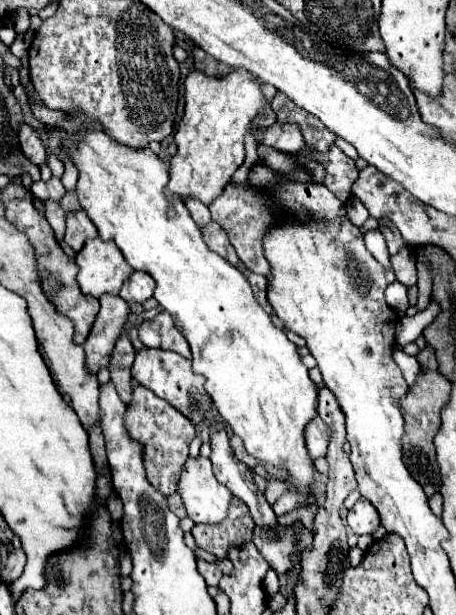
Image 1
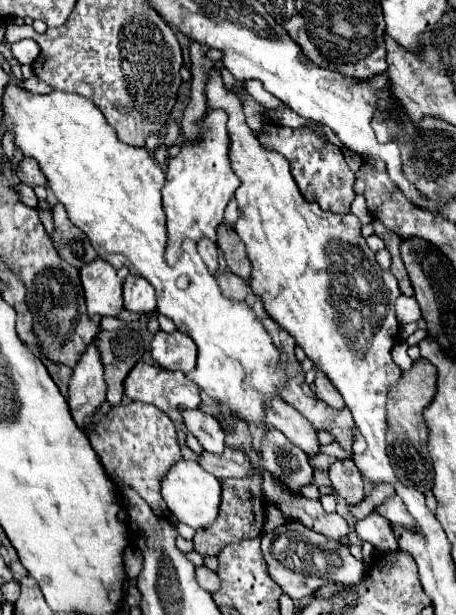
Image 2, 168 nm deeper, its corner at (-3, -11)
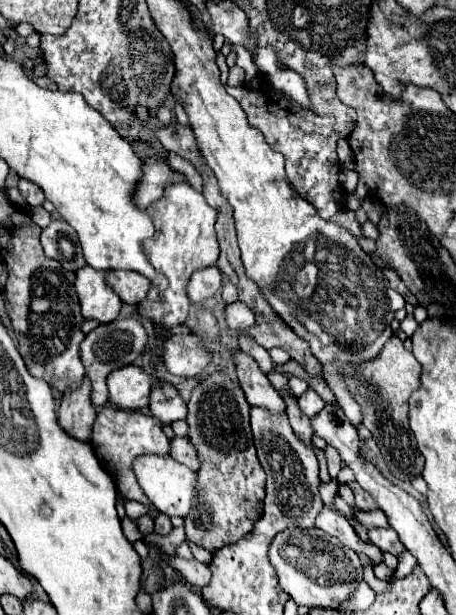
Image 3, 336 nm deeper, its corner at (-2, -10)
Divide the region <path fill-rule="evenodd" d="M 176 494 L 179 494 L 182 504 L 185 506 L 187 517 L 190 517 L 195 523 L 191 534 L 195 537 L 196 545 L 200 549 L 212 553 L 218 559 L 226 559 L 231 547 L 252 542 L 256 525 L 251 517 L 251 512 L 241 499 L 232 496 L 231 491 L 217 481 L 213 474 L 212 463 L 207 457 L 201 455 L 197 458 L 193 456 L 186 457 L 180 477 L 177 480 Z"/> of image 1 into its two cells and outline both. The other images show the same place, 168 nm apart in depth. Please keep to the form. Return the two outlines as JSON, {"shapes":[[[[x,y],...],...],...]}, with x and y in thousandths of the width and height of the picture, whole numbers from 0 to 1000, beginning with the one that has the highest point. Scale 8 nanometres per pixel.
{"shapes":[[[[441,740],[432,745],[408,743],[395,776],[388,780],[386,803],[393,803],[399,820],[406,823],[410,841],[417,841],[428,852],[467,854],[485,850],[498,841],[509,811],[507,798],[480,785],[467,771],[463,750]]],[[[509,807],[493,846],[467,854],[428,852],[419,868],[439,893],[496,909],[507,889],[553,881],[559,855],[542,821]]]]}

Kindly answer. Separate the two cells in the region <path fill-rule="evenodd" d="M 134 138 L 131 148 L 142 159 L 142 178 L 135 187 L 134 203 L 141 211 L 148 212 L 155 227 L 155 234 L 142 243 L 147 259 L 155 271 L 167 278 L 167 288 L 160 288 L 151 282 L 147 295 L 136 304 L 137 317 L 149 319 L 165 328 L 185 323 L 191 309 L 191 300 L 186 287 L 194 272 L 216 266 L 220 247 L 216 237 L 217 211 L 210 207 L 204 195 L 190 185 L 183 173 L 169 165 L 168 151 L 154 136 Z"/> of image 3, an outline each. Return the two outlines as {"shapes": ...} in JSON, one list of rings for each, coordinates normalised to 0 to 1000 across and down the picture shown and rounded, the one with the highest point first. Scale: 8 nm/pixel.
{"shapes":[[[[338,221],[294,224],[285,229],[287,241],[311,259],[311,289],[296,304],[294,330],[320,343],[340,325],[355,324],[366,302],[412,296],[401,281],[371,268],[368,246]]],[[[399,296],[366,302],[357,322],[331,330],[320,345],[331,351],[340,380],[311,395],[311,405],[340,441],[366,452],[368,463],[351,472],[331,459],[322,480],[298,494],[298,512],[375,533],[412,519],[421,493],[408,467],[425,442],[476,429],[482,413],[471,374],[476,343],[454,332],[447,317],[434,314],[414,296]]]]}

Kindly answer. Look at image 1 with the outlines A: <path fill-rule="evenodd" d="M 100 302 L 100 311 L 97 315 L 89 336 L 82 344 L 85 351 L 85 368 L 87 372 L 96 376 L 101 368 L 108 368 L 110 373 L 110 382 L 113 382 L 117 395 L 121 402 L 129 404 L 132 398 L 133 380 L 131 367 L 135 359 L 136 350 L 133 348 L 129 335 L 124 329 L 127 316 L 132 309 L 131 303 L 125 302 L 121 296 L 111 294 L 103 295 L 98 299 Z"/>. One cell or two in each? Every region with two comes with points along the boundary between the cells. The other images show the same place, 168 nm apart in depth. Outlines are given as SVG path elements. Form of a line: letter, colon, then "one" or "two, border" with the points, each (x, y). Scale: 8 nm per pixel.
A: two, border (124, 329), (114, 342), (114, 347), (110, 352), (108, 367)

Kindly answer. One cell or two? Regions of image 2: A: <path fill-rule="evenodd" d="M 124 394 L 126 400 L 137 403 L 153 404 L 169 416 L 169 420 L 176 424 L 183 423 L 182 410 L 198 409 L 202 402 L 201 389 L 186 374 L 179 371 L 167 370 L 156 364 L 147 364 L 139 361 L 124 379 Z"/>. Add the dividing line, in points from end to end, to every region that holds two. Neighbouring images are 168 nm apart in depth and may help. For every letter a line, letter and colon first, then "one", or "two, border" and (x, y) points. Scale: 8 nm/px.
A: one

